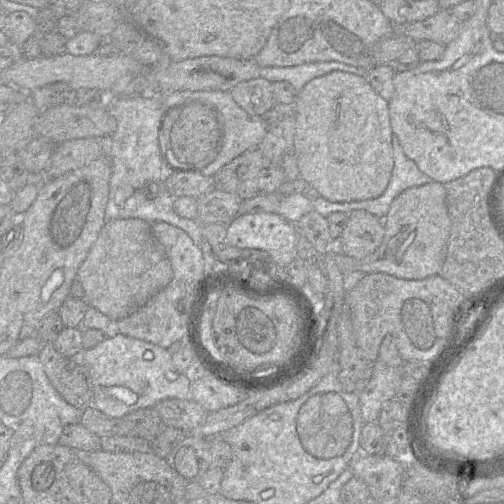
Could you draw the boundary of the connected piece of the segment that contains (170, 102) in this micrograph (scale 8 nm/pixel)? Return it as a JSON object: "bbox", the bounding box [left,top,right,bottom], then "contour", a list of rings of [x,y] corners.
{"bbox":[163,90,268,176],"contour":[[[210,90],[210,91],[177,91],[164,96],[163,104],[166,110],[171,110],[182,104],[189,102],[202,103],[213,109],[219,117],[222,127],[222,140],[220,150],[213,162],[206,168],[200,170],[205,176],[214,176],[223,166],[230,163],[233,159],[240,156],[244,152],[258,148],[266,133],[268,132],[262,117],[250,115],[241,108],[233,99],[230,91]]]}

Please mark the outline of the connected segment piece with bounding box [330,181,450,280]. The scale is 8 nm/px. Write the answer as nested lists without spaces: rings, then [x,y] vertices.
[[[435,181],[404,190],[393,200],[388,214],[382,219],[385,228],[384,239],[372,254],[357,259],[340,251],[330,251],[341,272],[344,275],[353,271],[361,271],[365,274],[387,273],[407,280],[421,280],[433,275],[439,275],[447,255],[447,244],[450,236],[450,217],[446,196],[444,184]]]

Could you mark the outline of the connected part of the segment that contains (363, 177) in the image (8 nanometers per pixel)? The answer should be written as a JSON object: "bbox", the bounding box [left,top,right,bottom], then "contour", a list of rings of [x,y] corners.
{"bbox":[293,71,394,202],"contour":[[[333,71],[298,91],[293,153],[301,179],[331,202],[353,202],[381,196],[394,167],[388,101],[362,76]]]}

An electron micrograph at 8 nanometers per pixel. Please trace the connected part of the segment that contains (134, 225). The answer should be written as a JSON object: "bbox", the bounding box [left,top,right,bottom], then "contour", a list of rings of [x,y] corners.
{"bbox":[76,218,173,319],"contour":[[[127,218],[107,222],[81,264],[76,280],[85,291],[85,300],[112,319],[123,319],[144,306],[173,278],[169,257],[152,232],[152,224]]]}

